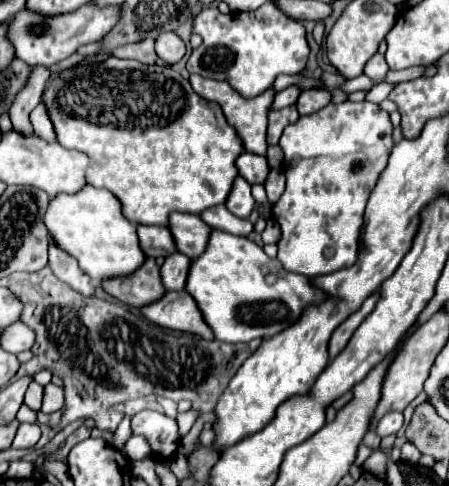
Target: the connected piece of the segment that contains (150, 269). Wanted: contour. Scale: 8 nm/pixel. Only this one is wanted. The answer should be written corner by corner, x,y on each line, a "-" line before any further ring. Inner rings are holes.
147,259
145,265
141,265
141,269
133,273
133,277
125,277
121,281
103,281
103,289
121,303
127,303
137,309
147,307
165,295
161,271
155,259

